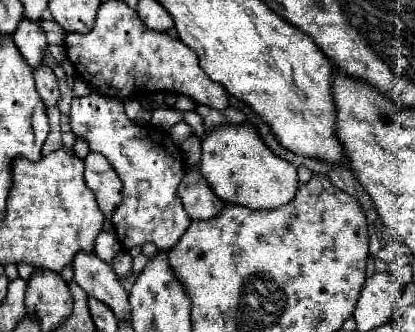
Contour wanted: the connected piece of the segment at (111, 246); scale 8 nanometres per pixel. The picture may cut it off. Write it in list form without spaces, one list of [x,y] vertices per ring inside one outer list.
[[[101,231],[101,233],[97,235],[97,239],[95,239],[95,253],[97,253],[103,261],[107,261],[107,263],[111,263],[111,259],[113,259],[121,249],[123,249],[123,247],[121,247],[121,243],[119,243],[119,239],[117,239],[115,233],[105,233],[105,231]]]

